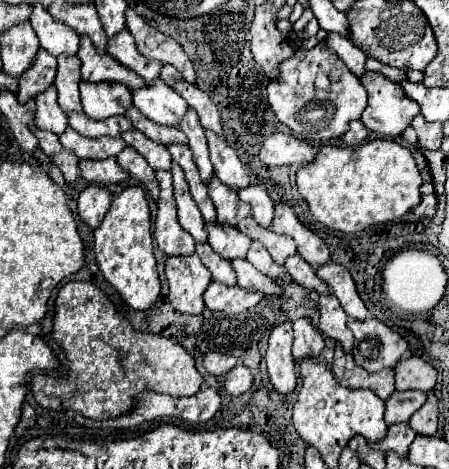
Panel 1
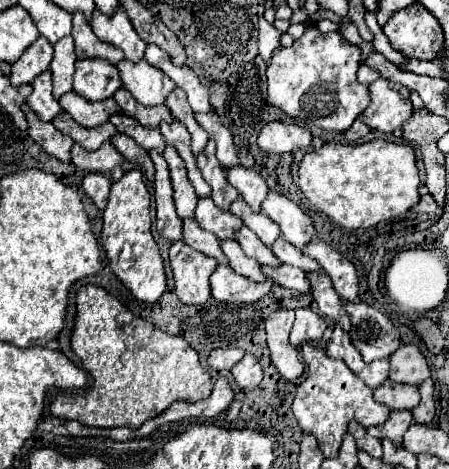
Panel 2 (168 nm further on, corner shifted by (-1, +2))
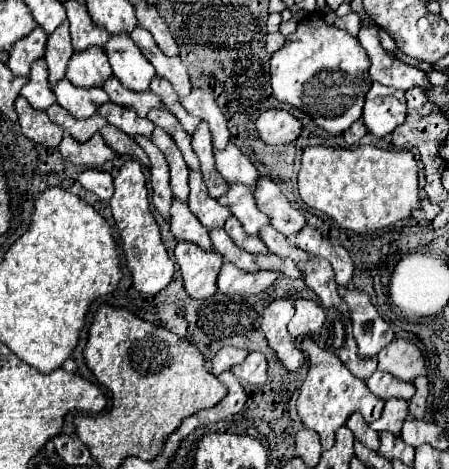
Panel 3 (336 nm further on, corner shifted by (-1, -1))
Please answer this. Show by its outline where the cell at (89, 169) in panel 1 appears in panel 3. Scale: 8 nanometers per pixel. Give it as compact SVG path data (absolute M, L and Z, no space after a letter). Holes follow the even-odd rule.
M63 133L59 153L67 161L71 161L75 165L85 165L85 167L101 167L101 165L113 161L113 157L115 157L115 151L107 147L107 143L103 141L103 137L99 133L93 135L91 141L87 141L87 143L79 143L69 133Z

